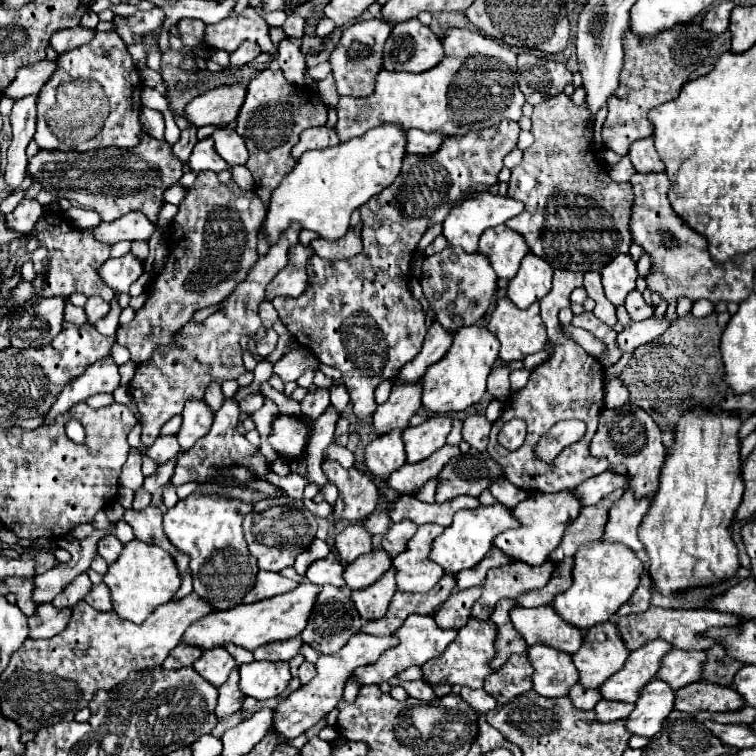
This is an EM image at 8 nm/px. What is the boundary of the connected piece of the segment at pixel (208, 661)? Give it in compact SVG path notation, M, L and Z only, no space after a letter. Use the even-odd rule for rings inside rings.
M217 647L217 649L211 649L211 651L205 651L203 657L199 657L199 661L195 661L193 669L203 677L207 679L213 687L219 687L223 681L227 681L231 669L235 669L235 659L223 649L223 647Z

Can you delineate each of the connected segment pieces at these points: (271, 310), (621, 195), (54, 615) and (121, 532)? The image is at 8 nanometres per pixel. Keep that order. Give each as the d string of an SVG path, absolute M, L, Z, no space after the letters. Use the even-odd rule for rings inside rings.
M263 301L263 303L259 305L259 317L261 317L263 321L271 321L271 323L275 323L275 321L279 319L279 315L275 313L275 307L271 305L271 301Z
M565 93L535 105L531 115L535 143L523 151L523 161L511 171L507 189L507 197L521 201L525 209L505 223L525 237L529 251L543 257L553 269L579 273L601 271L631 247L631 185L615 183L595 161L593 143L583 137L587 117L587 109L573 105Z
M51 603L35 609L35 617L29 617L29 639L51 639L65 629L71 617L71 609L55 609Z
M119 521L117 527L115 527L115 537L117 537L121 543L127 543L127 541L131 541L135 535L133 535L131 525L127 525L127 521Z

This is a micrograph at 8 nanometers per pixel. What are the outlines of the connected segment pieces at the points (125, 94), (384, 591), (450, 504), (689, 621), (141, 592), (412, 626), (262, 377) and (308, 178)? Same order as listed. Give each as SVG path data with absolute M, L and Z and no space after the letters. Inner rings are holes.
M97 31L91 43L61 53L57 57L55 73L37 95L37 131L33 137L37 145L41 149L63 149L63 141L59 141L59 137L55 137L51 129L47 129L47 109L51 109L51 101L55 101L55 89L59 89L59 85L67 85L67 81L75 81L75 77L95 77L95 81L103 85L103 93L107 93L107 117L103 117L103 125L99 125L99 133L95 133L95 137L87 137L83 145L75 145L75 151L93 151L103 147L127 147L127 149L135 147L139 143L139 137L143 135L143 129L139 125L141 77L125 43L115 31L105 31L105 33Z
M391 567L379 581L375 581L375 585L369 585L367 589L359 589L359 591L351 593L351 599L353 599L359 615L365 621L369 621L369 619L379 619L385 615L395 591L397 591L395 569Z
M399 495L395 501L389 501L389 515L391 519L403 521L411 519L417 525L423 523L437 523L441 527L451 525L455 511L459 509L475 509L479 507L481 501L477 497L455 497L455 501L445 501L445 503L423 503L411 495Z
M649 607L645 613L633 613L625 617L617 617L617 629L619 635L623 637L623 643L627 645L629 651L639 649L647 641L653 639L663 639L667 641L673 649L707 649L715 645L715 641L703 637L703 633L711 627L725 627L725 625L735 625L739 623L739 617L733 617L729 613L717 613L717 611L705 611L705 609L661 609L661 607Z
M139 539L127 543L117 557L115 563L109 565L107 573L103 575L103 583L111 589L111 599L115 605L115 613L121 619L143 623L159 605L171 601L171 597L177 593L181 579L177 573L177 567L169 553L165 553L157 545L147 545Z
M411 615L407 617L407 621L393 633L393 637L399 639L399 643L391 649L387 649L373 665L367 665L367 667L359 667L355 669L355 673L351 673L351 681L357 681L359 685L371 685L371 683L383 683L387 679L391 679L397 671L401 669L407 669L411 665L423 665L425 661L433 659L433 657L439 657L443 655L443 651L447 649L447 645L455 639L457 631L443 631L435 625L433 621L433 615Z
M263 359L258 362L253 373L254 379L252 383L248 386L241 387L237 393L234 395L233 399L236 401L240 401L245 398L247 395L252 393L259 393L260 386L263 382L268 381L270 376L272 375L273 365L274 363L267 362L268 360Z
M379 125L347 143L303 153L295 169L271 195L267 217L263 221L263 237L269 245L275 245L281 233L295 221L329 243L339 241L349 229L351 213L393 183L401 171L403 157L405 131L399 125Z

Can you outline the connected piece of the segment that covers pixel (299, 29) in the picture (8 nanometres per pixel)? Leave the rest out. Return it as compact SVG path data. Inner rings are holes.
M289 15L287 21L283 23L283 31L293 37L293 39L301 39L303 35L303 27L305 27L305 19L297 17L297 15Z

